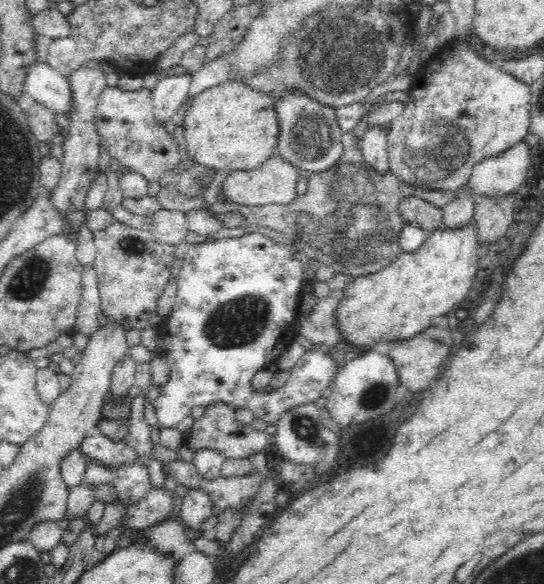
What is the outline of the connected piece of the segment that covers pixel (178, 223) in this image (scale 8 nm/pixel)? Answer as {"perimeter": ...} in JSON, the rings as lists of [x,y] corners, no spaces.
{"perimeter":[[[159,209],[150,216],[151,231],[155,240],[163,244],[176,245],[185,240],[188,227],[185,213],[179,210]]]}

